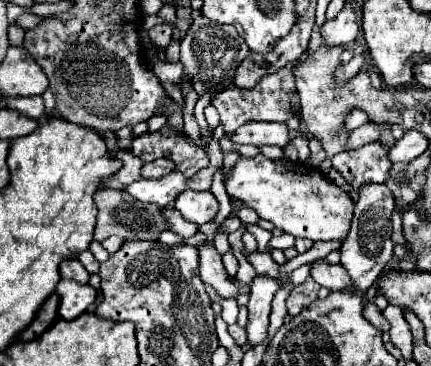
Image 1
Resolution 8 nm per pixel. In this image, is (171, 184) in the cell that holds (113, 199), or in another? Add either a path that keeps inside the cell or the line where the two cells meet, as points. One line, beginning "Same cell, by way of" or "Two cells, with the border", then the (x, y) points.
Two cells, with the border (122, 189), (122, 191), (135, 198), (135, 200), (146, 204), (159, 205), (162, 209)

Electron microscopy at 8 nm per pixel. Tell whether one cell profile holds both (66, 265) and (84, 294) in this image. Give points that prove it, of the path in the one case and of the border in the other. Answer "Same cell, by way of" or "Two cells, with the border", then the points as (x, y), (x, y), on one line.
Two cells, with the border (59, 278), (73, 279), (74, 281), (79, 282), (79, 284), (88, 284)

